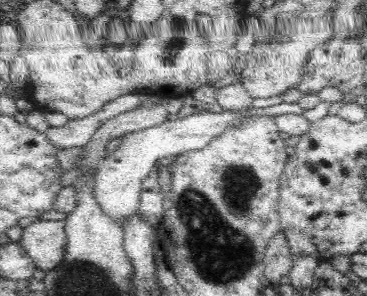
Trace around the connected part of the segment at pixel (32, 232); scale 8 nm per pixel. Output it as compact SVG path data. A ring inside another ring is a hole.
M37 219L23 229L19 244L33 259L35 266L45 272L53 270L65 258L65 221Z

